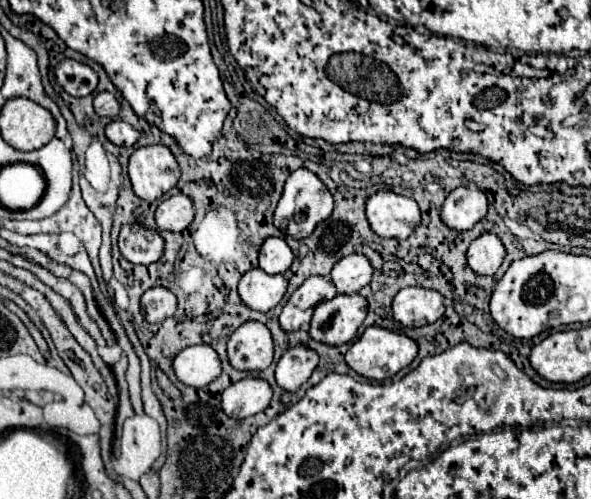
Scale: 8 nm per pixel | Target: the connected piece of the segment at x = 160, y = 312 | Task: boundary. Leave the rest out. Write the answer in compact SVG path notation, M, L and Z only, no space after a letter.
M149 288L143 298L143 316L149 324L161 324L165 318L173 316L177 310L177 298L167 288Z

